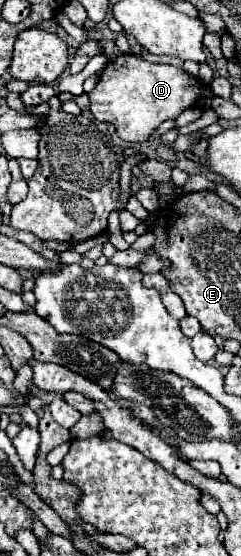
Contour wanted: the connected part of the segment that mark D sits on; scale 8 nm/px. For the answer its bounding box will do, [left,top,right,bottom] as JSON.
[89,53,205,143]

